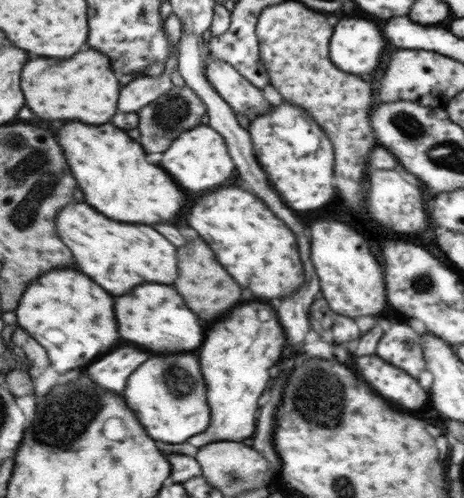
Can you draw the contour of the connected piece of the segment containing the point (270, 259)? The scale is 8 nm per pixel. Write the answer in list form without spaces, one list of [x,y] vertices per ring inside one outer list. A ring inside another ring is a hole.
[[[222,187],[208,193],[192,205],[186,221],[210,243],[210,247],[214,247],[214,255],[222,259],[222,267],[256,297],[284,299],[304,283],[292,231],[250,193],[238,187]]]

